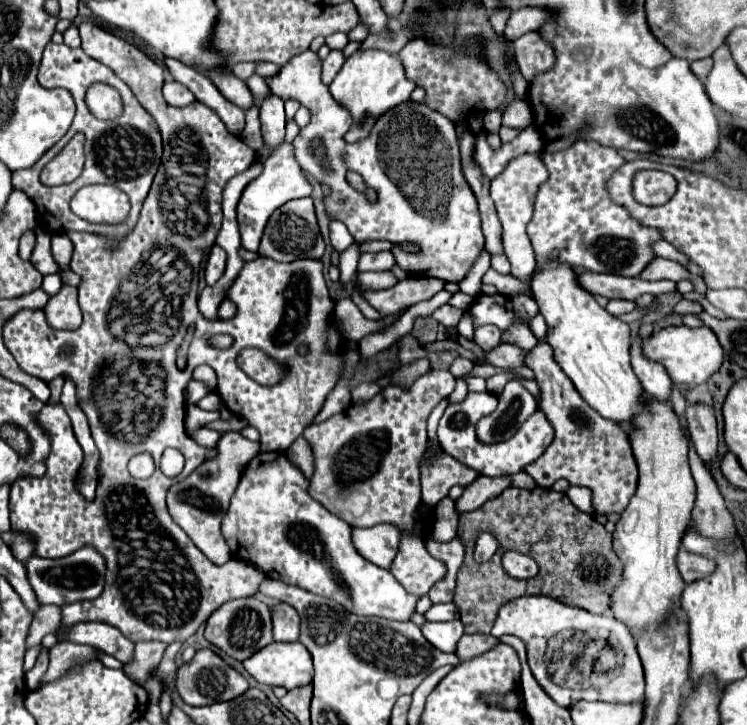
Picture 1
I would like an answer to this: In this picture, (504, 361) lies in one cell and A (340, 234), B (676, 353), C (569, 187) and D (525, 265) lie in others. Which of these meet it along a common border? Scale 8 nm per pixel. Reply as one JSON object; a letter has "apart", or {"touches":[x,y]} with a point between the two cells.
{"A":"apart","B":"apart","C":"apart","D":"apart"}

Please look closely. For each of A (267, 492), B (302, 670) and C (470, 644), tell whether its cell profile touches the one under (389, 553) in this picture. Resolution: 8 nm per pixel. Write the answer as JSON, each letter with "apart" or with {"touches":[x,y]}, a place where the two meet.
{"A":{"touches":[363,556]},"B":"apart","C":"apart"}

